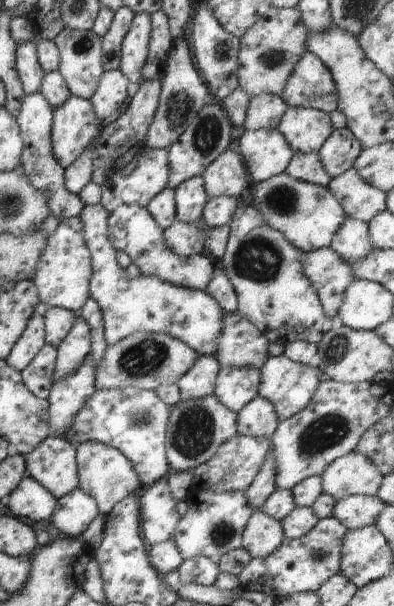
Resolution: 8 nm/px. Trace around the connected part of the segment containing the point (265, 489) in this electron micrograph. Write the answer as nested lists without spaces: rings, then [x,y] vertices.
[[[273,444],[269,446],[269,453],[261,466],[261,471],[245,492],[247,502],[253,506],[253,511],[261,510],[265,500],[276,490],[275,476],[277,476],[277,462],[273,456]]]

